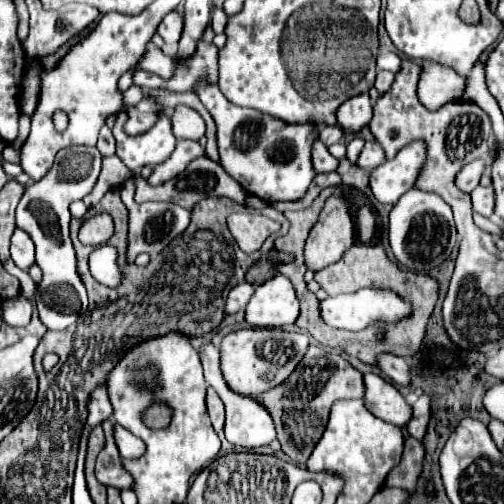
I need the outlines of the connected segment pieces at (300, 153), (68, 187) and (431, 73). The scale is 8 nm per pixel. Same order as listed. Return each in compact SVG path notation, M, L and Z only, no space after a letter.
M204 82L196 86L196 94L216 122L220 166L236 178L248 194L254 194L268 204L278 200L298 200L304 196L316 176L310 160L310 148L316 140L318 126L286 124L284 120L258 110L236 106L218 90L218 86Z
M64 148L56 154L56 162L50 174L44 176L44 180L28 186L16 208L16 226L28 232L28 236L36 244L36 264L42 270L42 280L38 284L34 300L38 316L48 330L64 330L64 326L70 326L74 322L74 310L82 308L82 298L86 296L86 288L76 266L76 252L68 234L68 204L82 200L92 190L101 166L102 154L96 148Z
M424 60L422 76L418 82L418 98L428 110L434 112L446 102L460 100L466 90L466 80L466 76L452 72L452 68L444 64Z

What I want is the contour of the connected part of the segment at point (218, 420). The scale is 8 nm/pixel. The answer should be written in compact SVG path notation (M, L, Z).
M210 386L208 396L206 396L206 406L208 406L208 416L212 420L212 426L218 434L222 434L224 428L224 402L218 398L216 390Z

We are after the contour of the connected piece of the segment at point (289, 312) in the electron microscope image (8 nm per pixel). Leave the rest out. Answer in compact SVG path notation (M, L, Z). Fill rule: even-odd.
M276 274L264 284L256 286L252 300L246 304L244 320L256 328L280 328L294 324L298 310L298 298L288 278Z

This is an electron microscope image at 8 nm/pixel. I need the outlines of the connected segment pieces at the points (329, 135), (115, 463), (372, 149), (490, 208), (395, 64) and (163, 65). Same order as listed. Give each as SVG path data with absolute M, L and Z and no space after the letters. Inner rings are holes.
M324 126L320 132L318 132L318 140L324 142L326 146L334 144L334 142L340 142L344 136L344 132L338 128L338 126Z
M104 420L102 430L104 430L104 436L106 436L106 444L96 458L96 480L100 480L100 484L104 484L104 486L130 488L132 478L120 466L120 454L118 454L114 440L112 440L114 438L112 436L112 422Z
M366 142L358 160L356 160L356 166L358 168L364 168L364 170L372 170L376 166L380 166L382 160L380 160L380 144L378 142Z
M476 186L472 190L472 206L478 214L482 216L492 216L494 212L494 188L484 188L484 186Z
M386 54L386 56L378 56L378 68L380 68L380 70L398 72L398 68L400 68L400 56L398 56L398 54Z
M150 44L150 48L148 48L148 52L142 56L140 66L142 66L144 70L148 70L148 72L154 72L154 74L166 78L166 80L173 75L174 70L174 68L172 68L172 58L166 56L166 54L162 54L162 50L156 48L156 46L152 46L152 44Z

